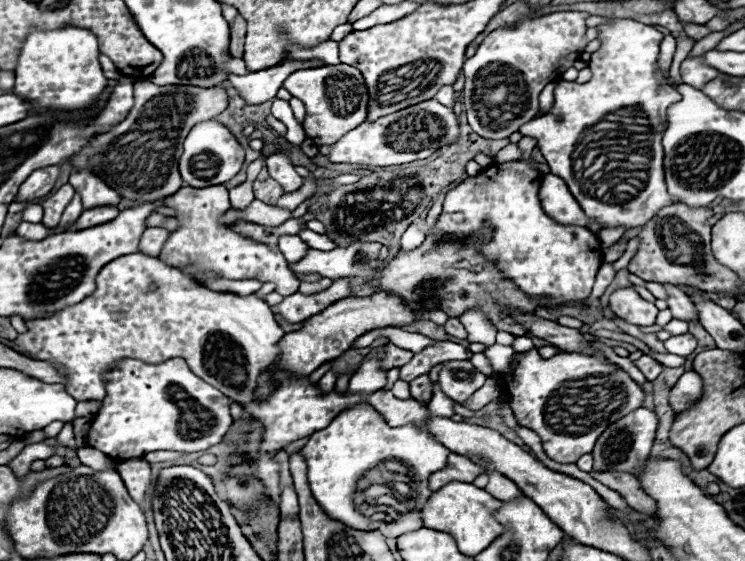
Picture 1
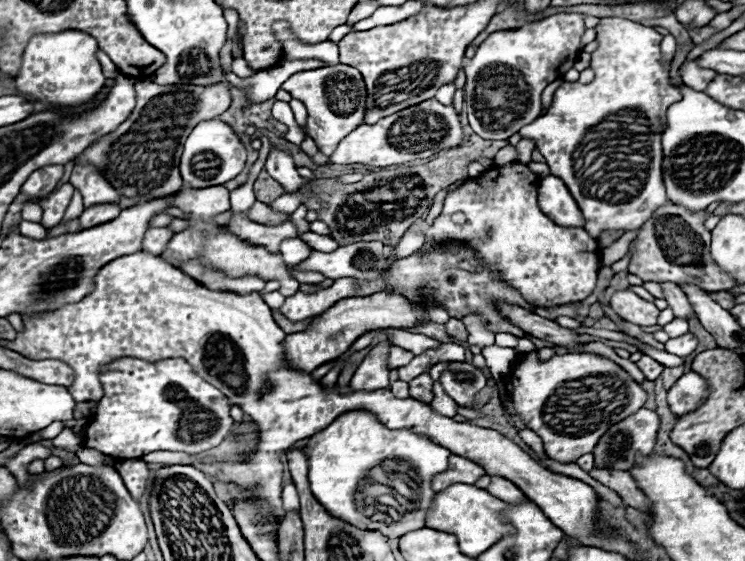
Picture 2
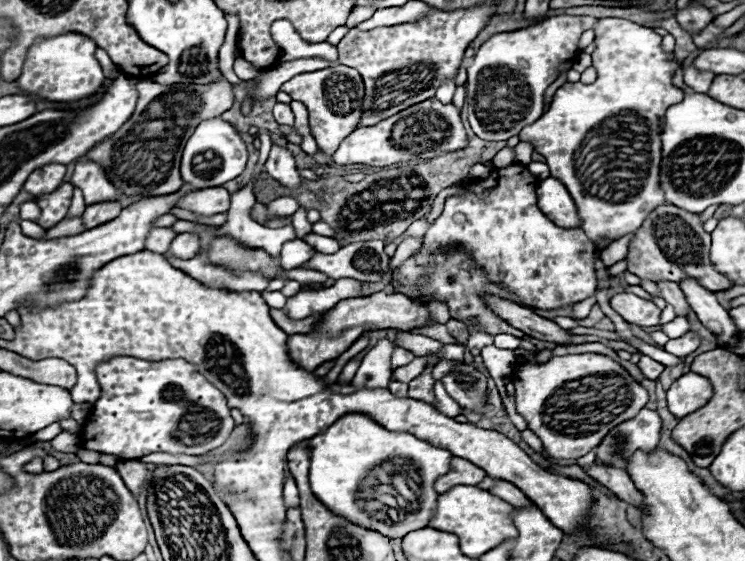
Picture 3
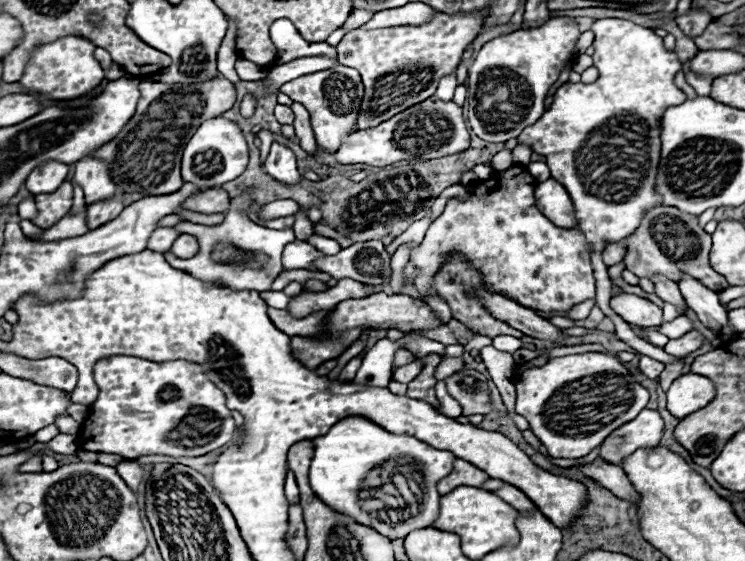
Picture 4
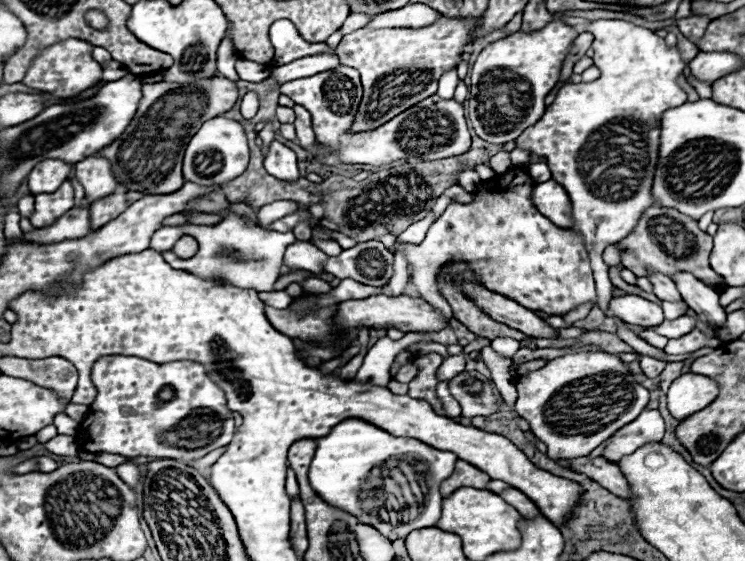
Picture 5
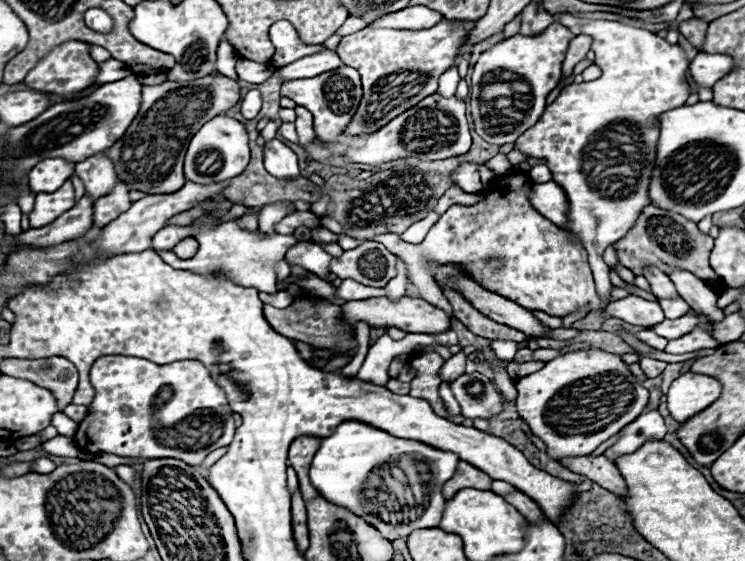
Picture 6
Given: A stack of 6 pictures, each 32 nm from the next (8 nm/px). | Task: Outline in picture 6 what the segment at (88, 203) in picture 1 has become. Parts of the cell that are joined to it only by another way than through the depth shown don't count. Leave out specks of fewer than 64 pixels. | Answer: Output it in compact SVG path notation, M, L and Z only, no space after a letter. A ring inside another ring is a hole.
M96 154L92 158L78 162L76 176L84 182L86 194L92 196L92 200L98 200L100 196L106 196L108 192L112 192L116 184L116 172L112 168L112 162L102 154Z

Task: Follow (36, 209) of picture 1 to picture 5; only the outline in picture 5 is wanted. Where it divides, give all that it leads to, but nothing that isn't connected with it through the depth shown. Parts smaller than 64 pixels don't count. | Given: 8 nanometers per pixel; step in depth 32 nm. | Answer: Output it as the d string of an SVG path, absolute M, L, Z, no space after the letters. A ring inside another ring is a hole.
M32 194L20 198L20 202L18 202L18 212L20 212L22 218L30 218L30 216L34 214L34 196L32 196Z

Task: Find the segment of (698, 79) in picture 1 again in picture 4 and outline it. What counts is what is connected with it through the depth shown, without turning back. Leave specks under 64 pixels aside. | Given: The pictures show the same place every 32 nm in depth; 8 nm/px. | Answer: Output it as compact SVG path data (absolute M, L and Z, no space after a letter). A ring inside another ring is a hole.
M688 70L686 72L686 82L696 90L696 94L700 94L700 96L708 96L710 94L710 84L712 84L710 76L698 76L696 72Z

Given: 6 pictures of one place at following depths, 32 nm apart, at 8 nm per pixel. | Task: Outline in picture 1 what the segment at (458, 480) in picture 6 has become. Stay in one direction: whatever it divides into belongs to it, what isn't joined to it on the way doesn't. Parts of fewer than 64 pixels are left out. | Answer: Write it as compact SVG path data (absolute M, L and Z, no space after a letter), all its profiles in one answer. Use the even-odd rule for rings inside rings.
M450 452L448 456L448 464L446 468L442 468L440 472L434 472L432 478L428 478L428 488L430 490L438 490L440 486L452 482L452 480L460 480L460 482L472 482L478 474L482 474L484 470L480 466L476 466L470 458L460 456Z

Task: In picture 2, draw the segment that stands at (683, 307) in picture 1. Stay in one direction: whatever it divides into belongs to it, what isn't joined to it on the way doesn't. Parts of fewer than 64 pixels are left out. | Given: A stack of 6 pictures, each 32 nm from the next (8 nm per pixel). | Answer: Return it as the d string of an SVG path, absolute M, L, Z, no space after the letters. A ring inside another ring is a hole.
M664 282L662 284L662 290L664 290L664 296L666 296L666 302L668 306L672 308L674 316L676 318L692 318L694 312L692 312L692 304L688 302L688 296L684 296L682 288L678 284L672 284L672 282Z

